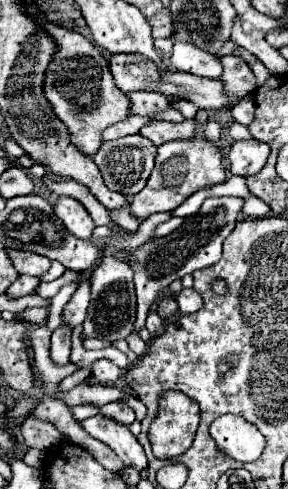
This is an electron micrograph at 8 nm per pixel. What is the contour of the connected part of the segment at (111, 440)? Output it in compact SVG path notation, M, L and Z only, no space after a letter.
M96 414L84 420L82 426L90 436L108 444L124 462L124 466L132 466L136 470L146 468L146 454L126 424L118 424L116 420L104 414Z

